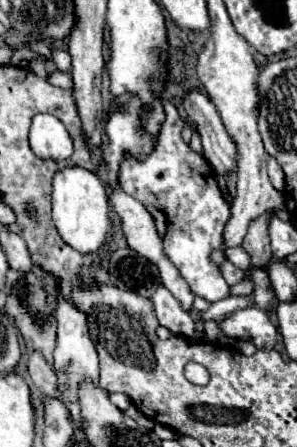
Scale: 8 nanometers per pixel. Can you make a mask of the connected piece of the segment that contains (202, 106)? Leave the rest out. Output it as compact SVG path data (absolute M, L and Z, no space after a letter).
M191 88L183 98L187 116L195 122L195 128L203 142L203 156L217 174L237 172L237 144L225 130L213 100L199 88Z

